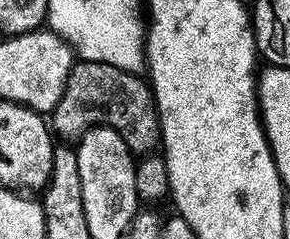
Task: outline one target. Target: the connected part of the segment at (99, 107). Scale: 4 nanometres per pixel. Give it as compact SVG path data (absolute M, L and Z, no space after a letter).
M84 59L78 60L71 69L62 88L62 97L51 112L51 125L65 139L79 139L94 125L109 125L125 140L134 155L156 150L161 135L157 104L144 76L102 61Z

